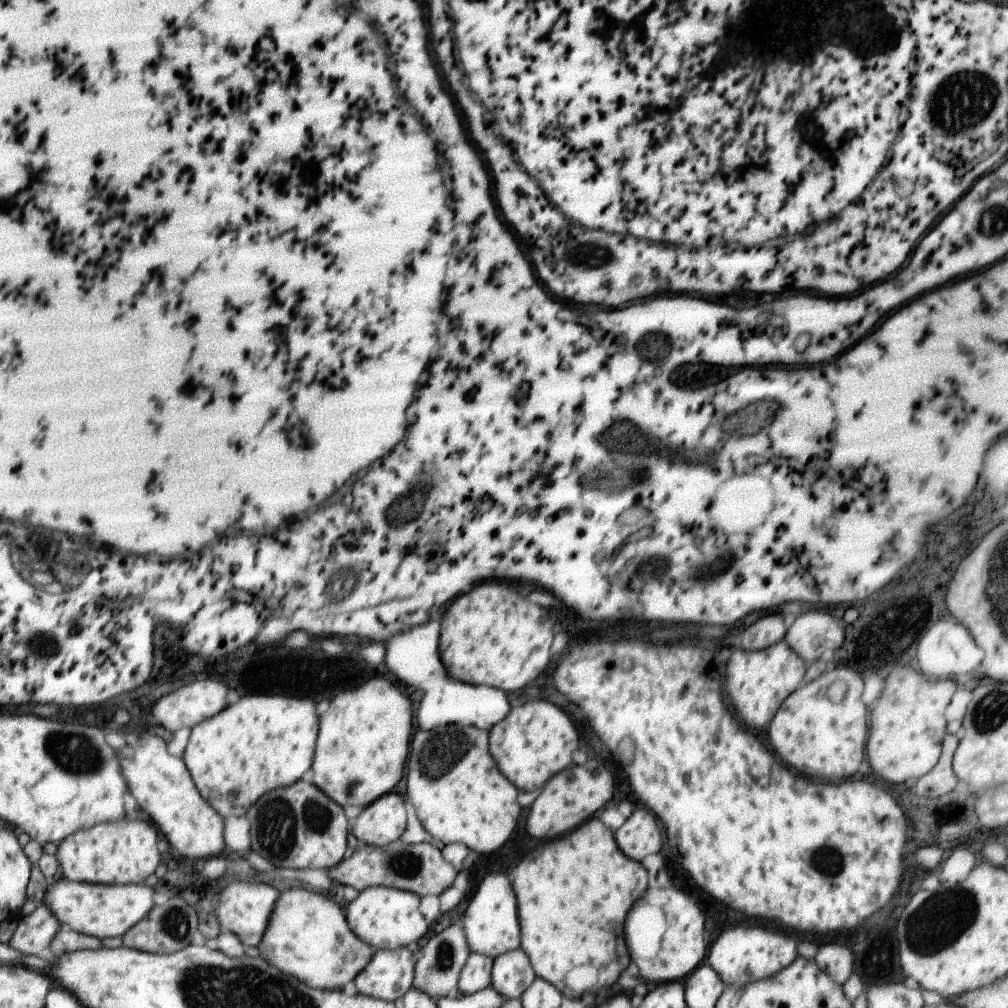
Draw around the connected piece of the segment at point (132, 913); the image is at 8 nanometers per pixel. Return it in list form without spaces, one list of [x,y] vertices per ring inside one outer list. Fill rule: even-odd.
[[[64,876],[61,880],[47,882],[42,904],[49,906],[62,925],[100,939],[125,936],[129,928],[147,918],[156,906],[155,890],[144,884],[89,884]]]

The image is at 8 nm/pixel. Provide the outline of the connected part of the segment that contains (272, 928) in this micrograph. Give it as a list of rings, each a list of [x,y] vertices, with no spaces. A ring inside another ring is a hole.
[[[303,888],[280,893],[269,928],[258,945],[261,958],[321,990],[343,988],[371,962],[371,948],[345,924],[339,904]]]

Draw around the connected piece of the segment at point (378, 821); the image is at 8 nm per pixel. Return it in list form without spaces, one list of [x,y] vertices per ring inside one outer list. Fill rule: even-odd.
[[[390,792],[363,807],[353,819],[352,832],[359,845],[385,846],[395,842],[405,830],[403,800]]]

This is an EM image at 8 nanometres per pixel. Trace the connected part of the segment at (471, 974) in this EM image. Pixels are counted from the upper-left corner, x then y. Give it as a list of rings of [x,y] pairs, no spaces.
[[[469,952],[463,968],[459,970],[457,988],[463,995],[470,995],[491,985],[493,958]]]

